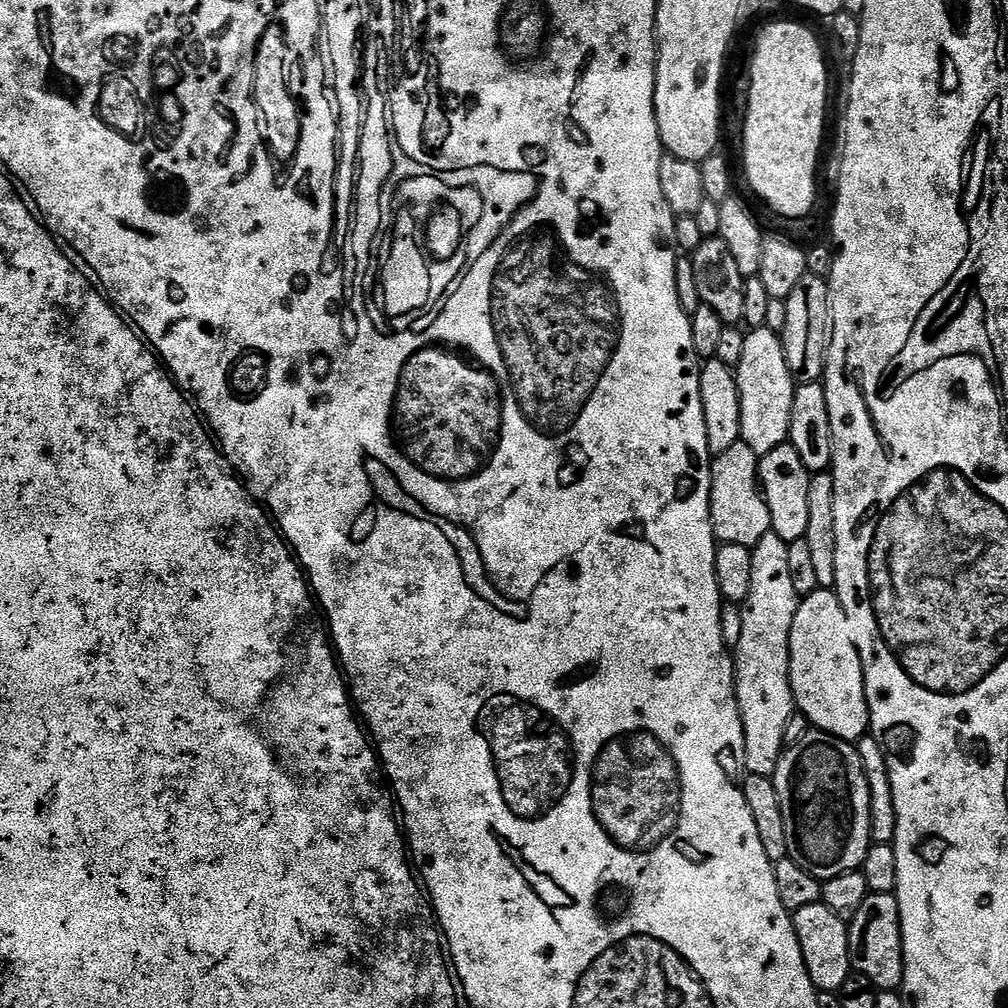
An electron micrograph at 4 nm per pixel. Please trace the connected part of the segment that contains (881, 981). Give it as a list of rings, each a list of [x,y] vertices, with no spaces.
[[[873,892],[848,924],[848,949],[855,971],[866,974],[881,992],[895,992],[904,982],[904,939],[900,933],[900,903],[891,892]]]

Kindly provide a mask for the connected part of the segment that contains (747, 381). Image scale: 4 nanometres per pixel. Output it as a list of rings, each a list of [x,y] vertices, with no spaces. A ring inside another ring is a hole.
[[[767,326],[751,329],[746,335],[740,363],[735,365],[736,381],[742,402],[741,441],[758,454],[774,450],[788,440],[792,403],[798,384],[794,379],[784,353],[784,341]]]

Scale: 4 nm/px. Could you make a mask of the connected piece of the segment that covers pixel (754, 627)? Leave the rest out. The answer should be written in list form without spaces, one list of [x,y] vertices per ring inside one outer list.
[[[767,532],[752,549],[752,581],[750,594],[744,599],[740,612],[740,637],[734,644],[736,666],[736,701],[740,703],[740,717],[744,723],[744,763],[743,767],[754,776],[775,777],[780,753],[784,751],[783,735],[794,711],[792,683],[788,677],[790,662],[790,630],[794,626],[794,614],[802,597],[794,590],[790,578],[790,554],[788,543],[778,534]]]

